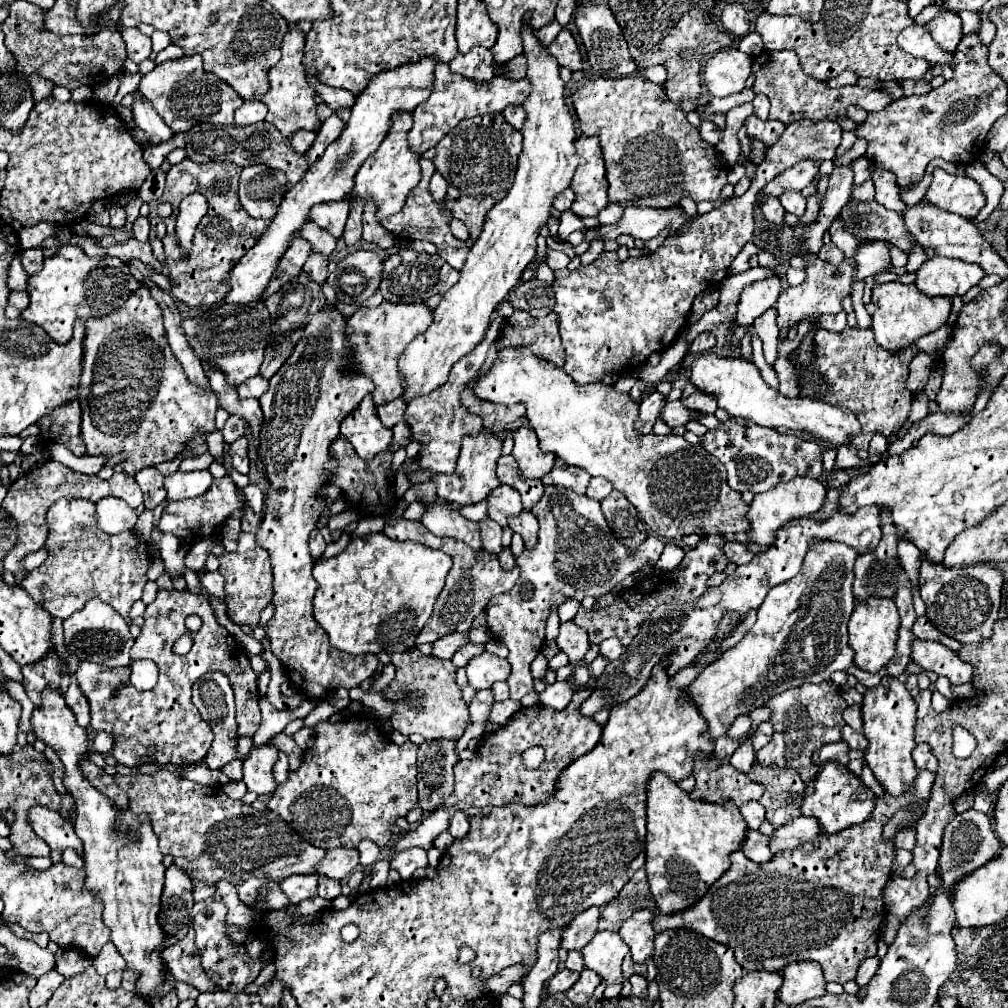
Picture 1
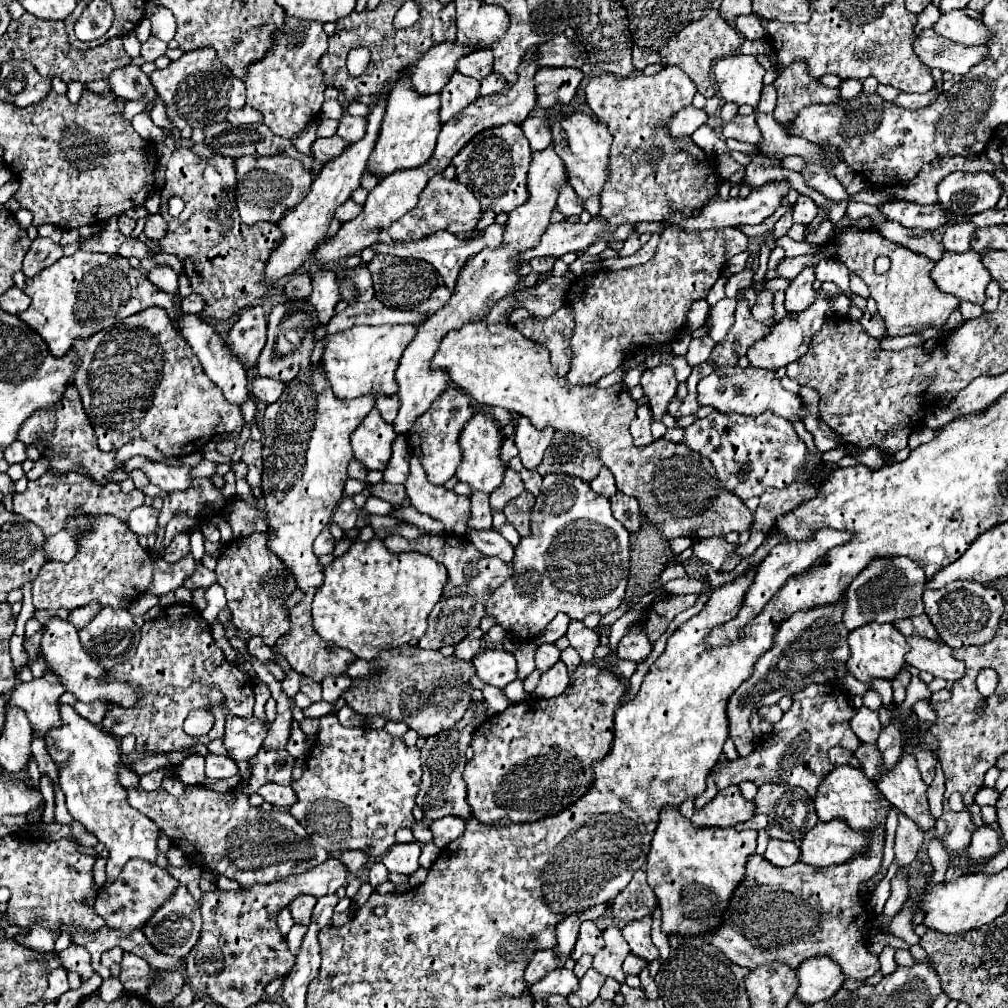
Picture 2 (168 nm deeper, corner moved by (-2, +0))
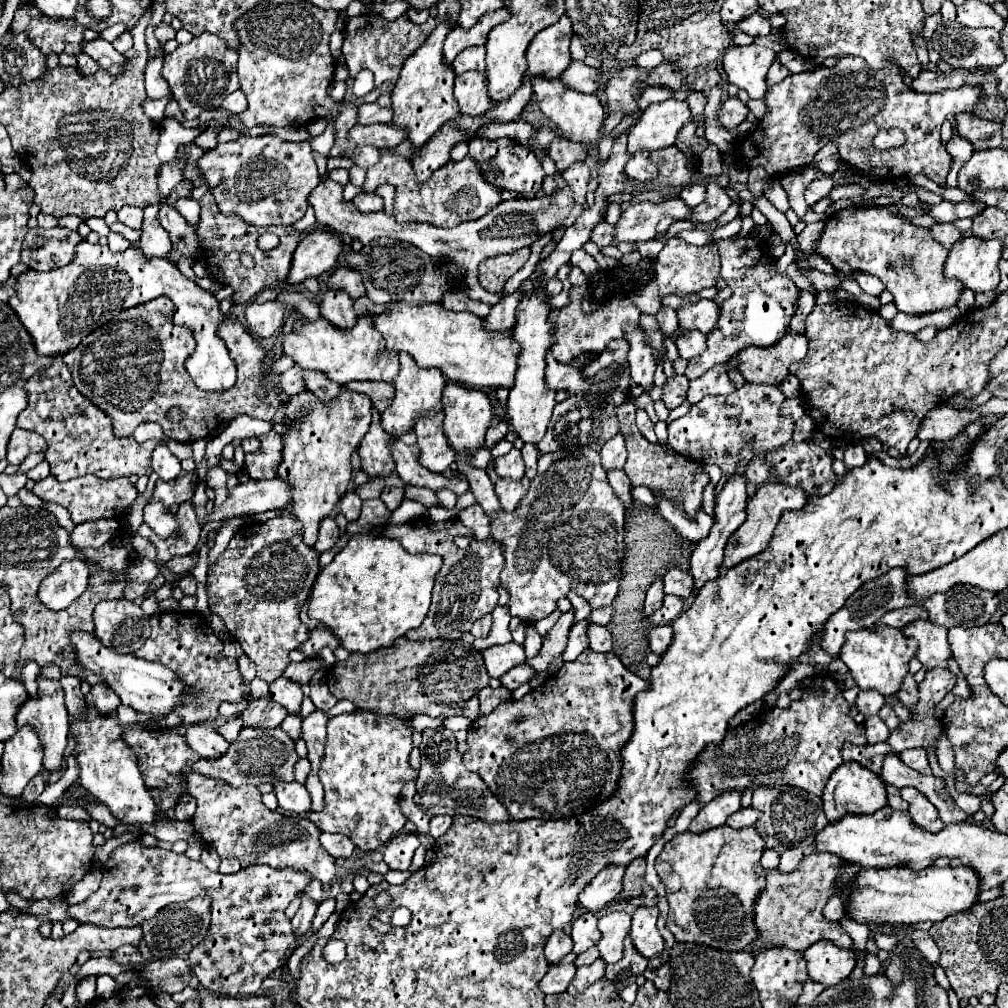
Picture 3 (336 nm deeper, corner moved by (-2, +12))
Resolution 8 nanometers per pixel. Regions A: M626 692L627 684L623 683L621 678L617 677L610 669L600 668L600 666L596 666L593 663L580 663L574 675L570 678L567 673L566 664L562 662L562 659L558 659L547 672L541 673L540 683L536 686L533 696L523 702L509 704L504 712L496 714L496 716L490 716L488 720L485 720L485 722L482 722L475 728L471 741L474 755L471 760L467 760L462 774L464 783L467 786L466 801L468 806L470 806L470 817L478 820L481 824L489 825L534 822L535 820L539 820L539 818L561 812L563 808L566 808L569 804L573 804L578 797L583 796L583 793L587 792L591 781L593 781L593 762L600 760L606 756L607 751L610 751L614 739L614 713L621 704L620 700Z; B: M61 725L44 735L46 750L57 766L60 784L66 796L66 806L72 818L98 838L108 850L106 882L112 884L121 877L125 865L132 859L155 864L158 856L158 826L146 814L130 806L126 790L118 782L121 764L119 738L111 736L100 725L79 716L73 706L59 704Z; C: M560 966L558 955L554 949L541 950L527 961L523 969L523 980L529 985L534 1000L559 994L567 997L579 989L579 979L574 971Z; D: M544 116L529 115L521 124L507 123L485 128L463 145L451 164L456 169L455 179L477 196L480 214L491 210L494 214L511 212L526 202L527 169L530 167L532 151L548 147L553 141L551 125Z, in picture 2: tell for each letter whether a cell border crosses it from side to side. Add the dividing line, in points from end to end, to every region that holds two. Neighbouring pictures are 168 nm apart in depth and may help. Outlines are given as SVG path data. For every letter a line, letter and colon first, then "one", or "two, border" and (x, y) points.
A: two, border (570, 678), (569, 684), (558, 695), (546, 698), (533, 696)
B: one
C: two, border (558, 968), (551, 969), (538, 981), (529, 986)
D: two, border (519, 125), (526, 138), (532, 150)

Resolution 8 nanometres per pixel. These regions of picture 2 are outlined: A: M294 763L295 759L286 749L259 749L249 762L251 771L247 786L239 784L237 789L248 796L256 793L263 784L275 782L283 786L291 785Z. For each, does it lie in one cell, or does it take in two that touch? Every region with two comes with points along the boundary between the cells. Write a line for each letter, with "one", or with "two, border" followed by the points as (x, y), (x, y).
A: one

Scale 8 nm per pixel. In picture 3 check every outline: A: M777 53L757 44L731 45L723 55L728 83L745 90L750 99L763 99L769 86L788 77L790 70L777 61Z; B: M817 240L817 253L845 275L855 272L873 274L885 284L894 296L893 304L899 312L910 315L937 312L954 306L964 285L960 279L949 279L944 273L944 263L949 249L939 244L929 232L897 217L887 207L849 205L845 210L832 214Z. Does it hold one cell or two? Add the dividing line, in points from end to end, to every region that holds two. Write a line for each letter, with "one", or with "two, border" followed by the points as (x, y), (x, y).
A: two, border (776, 61), (769, 67), (766, 73), (766, 82), (769, 85)
B: one

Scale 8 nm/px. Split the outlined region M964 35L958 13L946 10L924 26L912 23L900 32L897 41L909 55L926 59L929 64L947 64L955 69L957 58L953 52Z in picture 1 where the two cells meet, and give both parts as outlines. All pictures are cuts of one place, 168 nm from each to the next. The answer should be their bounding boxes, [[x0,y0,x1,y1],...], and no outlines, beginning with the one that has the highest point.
[[926,11,964,52],[898,23,957,69]]

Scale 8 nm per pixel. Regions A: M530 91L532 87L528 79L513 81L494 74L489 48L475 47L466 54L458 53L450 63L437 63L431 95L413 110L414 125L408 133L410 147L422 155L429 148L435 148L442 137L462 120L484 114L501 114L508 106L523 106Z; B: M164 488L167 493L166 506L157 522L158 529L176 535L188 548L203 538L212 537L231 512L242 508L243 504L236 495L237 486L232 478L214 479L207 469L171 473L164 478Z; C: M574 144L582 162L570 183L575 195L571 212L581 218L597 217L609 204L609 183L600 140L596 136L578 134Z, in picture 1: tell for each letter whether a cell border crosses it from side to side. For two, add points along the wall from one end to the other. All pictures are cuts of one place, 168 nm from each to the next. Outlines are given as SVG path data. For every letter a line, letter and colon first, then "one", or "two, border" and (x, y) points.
A: two, border (449, 63), (448, 67), (452, 72), (479, 81), (489, 79), (494, 74)
B: two, border (214, 479), (202, 494), (191, 498), (166, 501)
C: one

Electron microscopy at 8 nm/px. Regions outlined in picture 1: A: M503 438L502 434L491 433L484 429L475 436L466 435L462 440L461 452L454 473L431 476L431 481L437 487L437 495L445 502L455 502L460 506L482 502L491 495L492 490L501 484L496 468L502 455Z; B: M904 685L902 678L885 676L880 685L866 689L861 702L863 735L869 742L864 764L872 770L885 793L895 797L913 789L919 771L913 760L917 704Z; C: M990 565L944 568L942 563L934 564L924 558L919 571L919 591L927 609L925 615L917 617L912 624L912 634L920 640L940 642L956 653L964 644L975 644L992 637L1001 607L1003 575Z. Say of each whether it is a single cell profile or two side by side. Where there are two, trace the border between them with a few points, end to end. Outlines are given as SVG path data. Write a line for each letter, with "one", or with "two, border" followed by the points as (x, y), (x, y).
A: one
B: one
C: two, border (925, 615), (940, 631), (962, 644)

